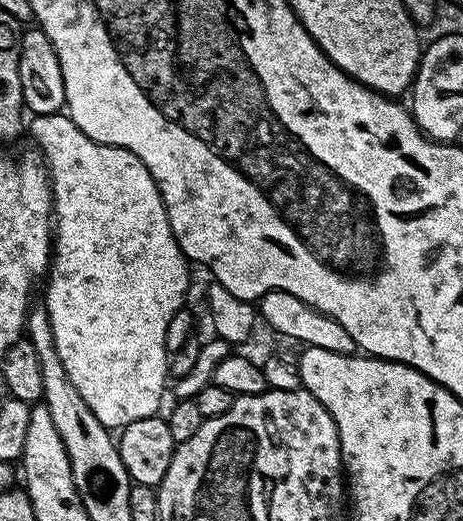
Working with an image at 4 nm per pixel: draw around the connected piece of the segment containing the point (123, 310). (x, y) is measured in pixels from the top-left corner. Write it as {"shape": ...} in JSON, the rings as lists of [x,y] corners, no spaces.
{"shape":[[[69,113],[33,115],[28,122],[28,134],[34,137],[35,144],[39,146],[37,149],[48,167],[50,188],[54,195],[52,214],[56,219],[56,237],[52,242],[52,261],[48,271],[50,283],[46,286],[44,305],[52,320],[52,332],[56,340],[56,352],[60,352],[60,361],[64,364],[64,369],[68,371],[72,384],[76,384],[80,396],[84,396],[84,404],[88,404],[88,408],[92,408],[92,412],[96,416],[96,420],[100,420],[100,424],[104,424],[107,428],[121,428],[141,418],[155,417],[161,411],[158,409],[162,406],[162,393],[165,390],[167,393],[168,390],[168,382],[166,386],[166,378],[168,379],[168,351],[166,348],[168,323],[172,321],[172,316],[176,316],[178,310],[187,305],[186,289],[190,286],[189,268],[191,269],[186,255],[182,253],[180,244],[172,232],[172,224],[168,224],[168,212],[162,199],[162,193],[158,190],[156,180],[150,175],[150,169],[137,156],[119,146],[100,144],[96,140],[84,136],[84,132],[80,132],[80,128],[76,128],[76,124],[70,119]]]}

